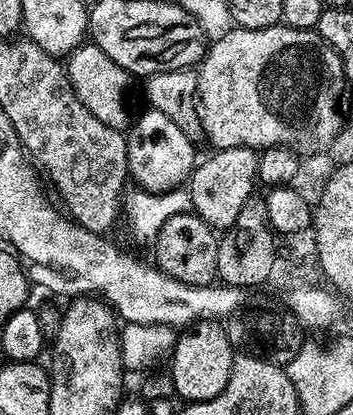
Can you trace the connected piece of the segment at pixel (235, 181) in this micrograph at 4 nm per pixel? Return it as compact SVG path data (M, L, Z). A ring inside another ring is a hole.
M221 148L199 161L192 169L186 191L192 198L191 211L200 216L213 230L226 230L238 218L246 198L254 195L257 187L257 153L251 148Z

